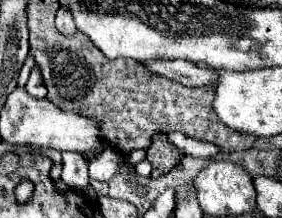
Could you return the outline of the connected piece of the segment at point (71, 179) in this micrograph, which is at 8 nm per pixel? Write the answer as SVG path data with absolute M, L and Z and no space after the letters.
M78 152L62 154L62 180L72 190L84 190L88 186L88 162Z

